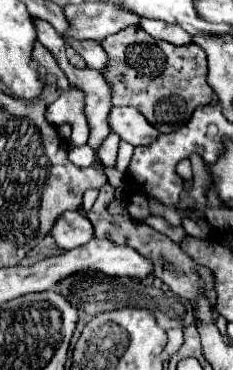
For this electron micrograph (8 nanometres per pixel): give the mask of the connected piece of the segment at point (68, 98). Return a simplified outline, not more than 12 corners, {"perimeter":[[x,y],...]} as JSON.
{"perimeter":[[62,92],[47,107],[54,126],[72,124],[70,144],[88,142],[88,122],[82,112],[82,94]]}

